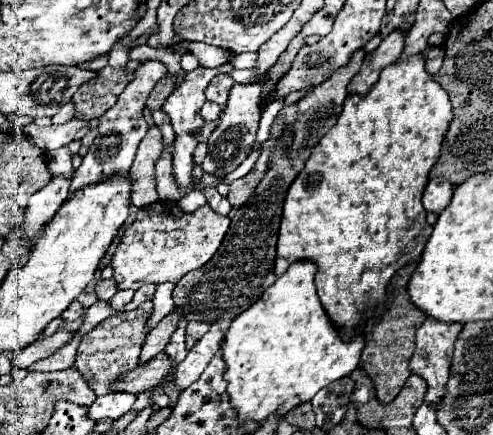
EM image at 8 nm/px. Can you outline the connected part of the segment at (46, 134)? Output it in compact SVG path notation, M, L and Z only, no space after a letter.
M70 120L66 124L60 124L60 126L46 126L46 128L38 128L36 124L30 124L24 128L24 132L28 134L30 142L46 152L52 152L56 148L62 148L66 146L68 142L72 142L76 138L76 134L86 128L88 122L84 120Z

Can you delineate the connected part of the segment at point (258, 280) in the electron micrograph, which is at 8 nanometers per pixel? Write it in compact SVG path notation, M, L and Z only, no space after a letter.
M356 50L346 66L338 68L326 82L316 86L298 102L298 118L294 122L292 142L280 148L276 156L272 156L272 164L264 180L258 184L252 198L244 206L240 206L238 212L232 216L232 224L224 236L224 246L220 246L220 252L216 252L212 260L204 264L200 270L188 272L176 284L174 304L180 304L184 308L188 320L200 320L210 324L216 320L230 322L240 312L250 308L270 284L274 284L276 238L280 226L280 212L284 204L284 192L288 190L288 184L292 184L292 180L304 168L304 162L308 160L318 140L336 124L342 112L342 102L348 94L348 84L360 70L364 54L366 54L364 50Z

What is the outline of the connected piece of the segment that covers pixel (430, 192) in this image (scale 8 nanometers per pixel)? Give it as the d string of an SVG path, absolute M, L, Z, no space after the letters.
M432 178L422 194L422 204L428 212L442 212L452 198L452 184L444 178Z

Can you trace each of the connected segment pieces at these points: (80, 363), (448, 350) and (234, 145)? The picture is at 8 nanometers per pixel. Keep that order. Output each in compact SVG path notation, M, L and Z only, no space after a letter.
M152 302L140 304L136 310L120 312L116 316L110 316L102 320L92 332L88 332L76 352L74 368L82 374L82 378L88 382L88 386L94 390L96 396L112 392L112 382L122 378L126 372L138 366L140 350L146 338L146 324L152 314Z
M426 318L426 322L416 332L416 350L414 350L414 356L410 358L410 370L426 380L426 384L428 384L426 402L434 408L440 404L440 400L444 396L444 386L448 382L448 368L450 368L450 360L452 360L454 340L460 330L462 330L462 324L456 324L456 322L446 324L446 322L436 322L432 318Z
M234 84L228 96L228 102L220 114L220 122L208 138L208 156L202 162L204 172L216 172L216 176L228 176L244 158L248 148L254 144L254 136L258 130L258 98L262 84Z

